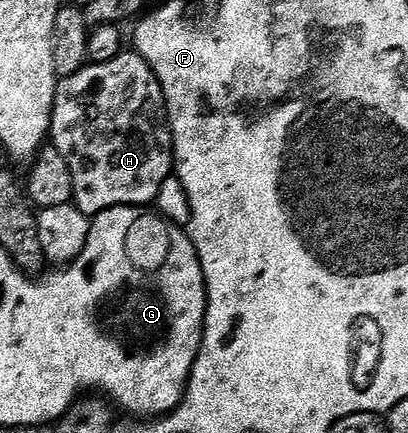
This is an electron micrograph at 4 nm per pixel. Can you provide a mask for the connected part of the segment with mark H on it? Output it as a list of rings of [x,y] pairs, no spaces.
[[[123,51],[116,59],[108,59],[108,63],[88,63],[76,71],[76,75],[59,80],[49,140],[52,148],[64,155],[68,171],[72,171],[73,205],[91,219],[97,213],[121,205],[153,206],[160,187],[172,176],[174,137],[170,134],[170,119],[166,116],[164,91],[150,64],[136,51]]]

